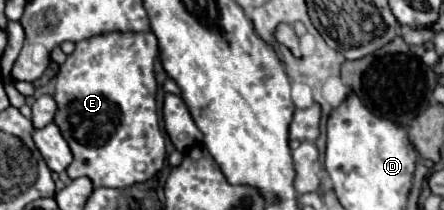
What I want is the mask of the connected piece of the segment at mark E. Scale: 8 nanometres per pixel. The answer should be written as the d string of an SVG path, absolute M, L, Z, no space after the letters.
M107 33L79 41L75 51L61 65L55 85L55 101L59 111L55 123L73 151L73 161L67 167L71 179L89 177L95 187L123 189L135 183L151 181L165 165L165 141L157 119L157 81L155 57L159 55L157 37L147 33Z

